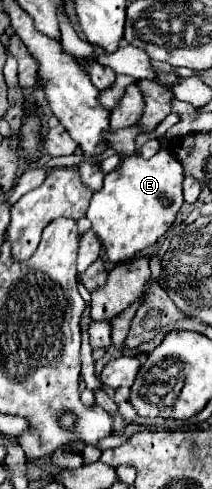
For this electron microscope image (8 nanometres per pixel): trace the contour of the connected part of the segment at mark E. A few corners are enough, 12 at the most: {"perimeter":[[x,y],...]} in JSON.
{"perimeter":[[169,150],[125,158],[87,218],[111,262],[155,244],[183,206]]}

